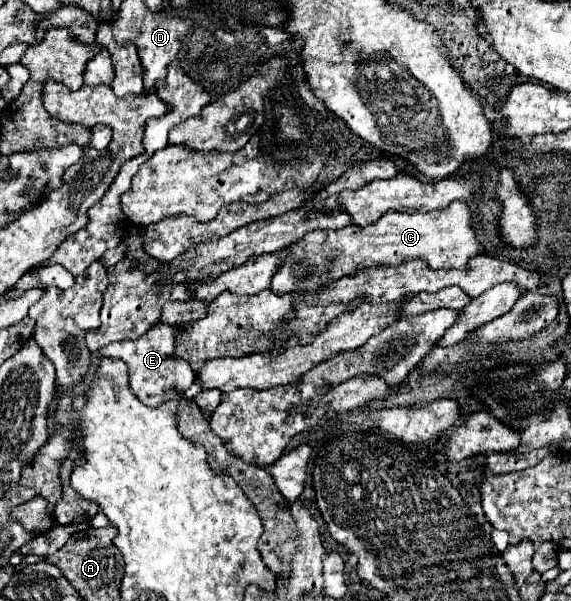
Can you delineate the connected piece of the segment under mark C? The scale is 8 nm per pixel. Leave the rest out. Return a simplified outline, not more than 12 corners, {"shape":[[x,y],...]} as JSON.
{"shape":[[463,201],[387,211],[373,225],[289,245],[277,295],[425,259],[463,269],[483,253]]}

